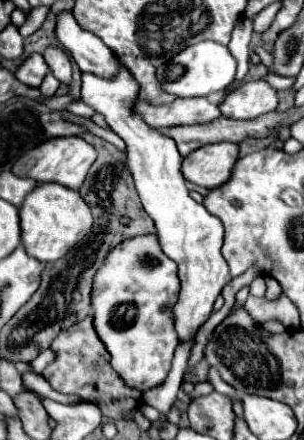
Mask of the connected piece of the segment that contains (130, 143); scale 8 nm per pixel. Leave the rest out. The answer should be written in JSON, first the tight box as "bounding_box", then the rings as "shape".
{"bounding_box":[81,64,231,342],"shape":[[[119,64],[119,72],[113,78],[101,78],[97,74],[91,72],[83,72],[81,74],[83,80],[83,90],[81,90],[81,100],[85,104],[89,104],[95,112],[105,116],[105,122],[111,126],[111,130],[125,142],[125,168],[131,172],[133,176],[133,184],[135,190],[139,194],[139,200],[143,204],[143,210],[151,216],[151,220],[155,222],[157,228],[157,236],[159,242],[163,244],[163,252],[167,252],[167,256],[171,260],[177,262],[179,266],[179,280],[181,280],[181,296],[179,302],[175,304],[175,330],[181,342],[189,342],[197,336],[197,330],[209,320],[209,316],[213,314],[213,304],[215,300],[221,296],[221,290],[225,288],[227,282],[231,282],[231,274],[227,268],[227,262],[221,254],[221,246],[223,246],[223,224],[219,222],[217,216],[211,216],[203,204],[197,204],[191,196],[189,190],[185,186],[185,180],[181,176],[181,160],[183,156],[177,150],[175,140],[171,140],[167,134],[159,132],[157,128],[149,126],[143,116],[135,110],[135,102],[139,100],[139,82],[131,76],[129,68],[125,64]]]}

